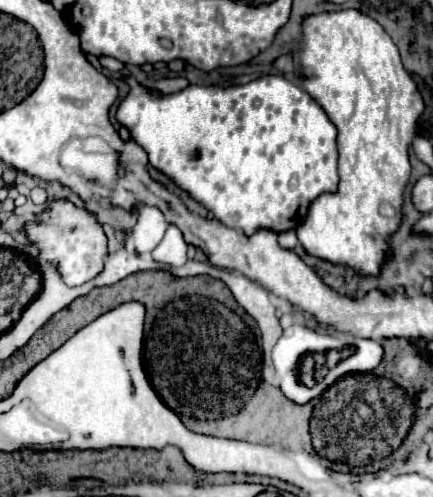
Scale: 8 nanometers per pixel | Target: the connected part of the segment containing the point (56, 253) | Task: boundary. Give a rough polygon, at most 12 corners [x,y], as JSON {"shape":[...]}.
{"shape":[[70,202],[28,223],[68,286],[102,270],[106,236]]}

